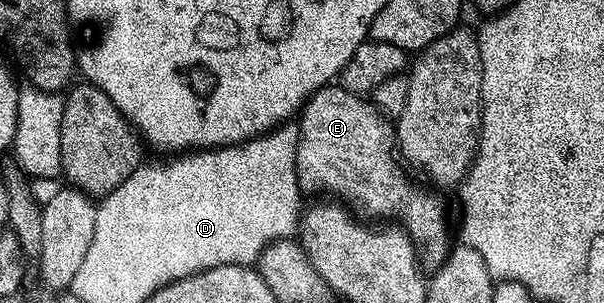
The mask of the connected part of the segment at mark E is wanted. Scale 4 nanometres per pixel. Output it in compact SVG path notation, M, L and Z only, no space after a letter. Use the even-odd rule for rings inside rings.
M330 83L305 102L305 107L299 114L297 188L305 195L334 193L335 196L342 197L337 199L362 218L394 217L397 220L394 222L400 223L405 232L412 237L420 268L425 271L436 271L444 265L451 248L449 229L445 226L445 213L441 210L441 201L435 194L424 193L421 189L405 193L405 173L401 170L400 164L402 165L402 162L395 148L394 126L390 118L374 107L372 100L342 89L340 84Z

